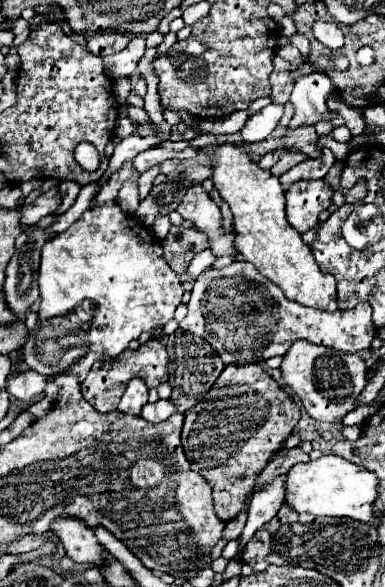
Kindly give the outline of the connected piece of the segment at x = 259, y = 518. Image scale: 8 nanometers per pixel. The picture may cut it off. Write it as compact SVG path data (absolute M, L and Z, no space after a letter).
M284 477L274 479L268 487L260 489L252 495L250 509L248 509L248 521L246 521L246 525L238 537L238 553L234 559L240 559L242 547L248 543L248 539L252 539L252 535L264 523L268 523L278 513L282 503L284 503Z

